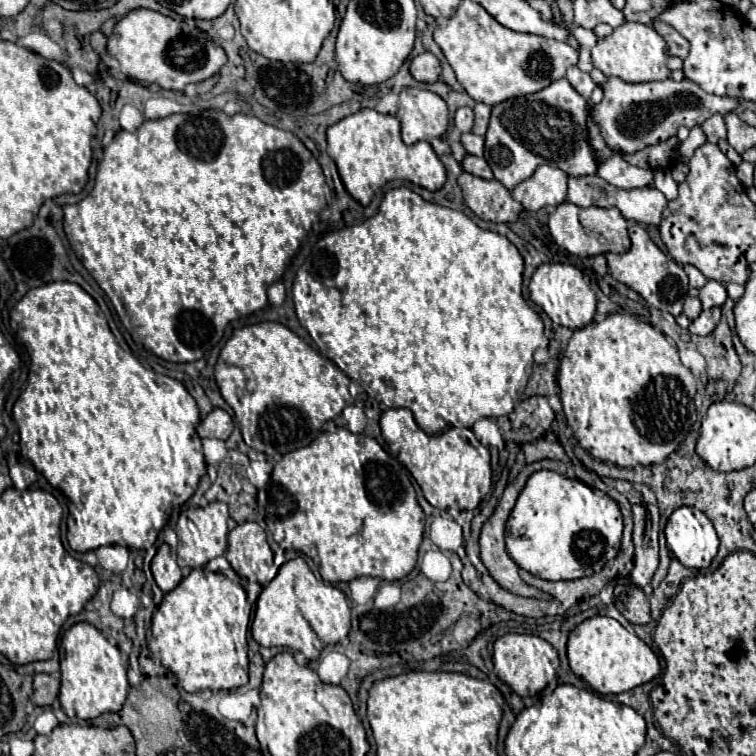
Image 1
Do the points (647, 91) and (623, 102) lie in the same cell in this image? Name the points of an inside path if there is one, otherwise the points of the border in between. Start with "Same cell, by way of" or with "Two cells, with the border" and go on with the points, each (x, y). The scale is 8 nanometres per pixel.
Same cell, by way of (627, 97)

